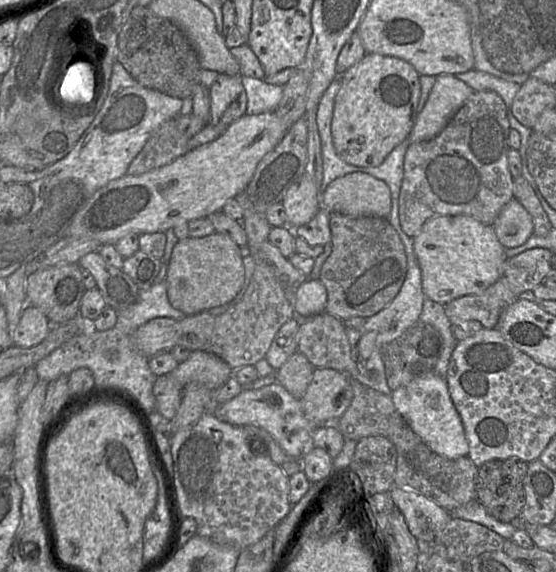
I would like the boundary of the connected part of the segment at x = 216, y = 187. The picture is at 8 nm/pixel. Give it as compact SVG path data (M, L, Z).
M276 111L245 114L230 124L214 141L187 152L171 163L140 175L125 174L98 189L75 215L67 228L66 237L82 237L96 240L101 245L115 245L131 233L165 233L183 221L204 218L220 211L228 200L246 190L259 162L276 147L287 130Z

